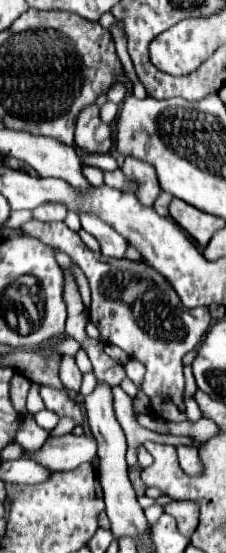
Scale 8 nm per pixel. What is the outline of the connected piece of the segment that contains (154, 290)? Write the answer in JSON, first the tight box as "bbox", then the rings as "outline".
{"bbox":[20,219,210,423],"outline":[[[32,219],[20,229],[24,235],[38,237],[50,247],[64,251],[82,269],[92,291],[90,321],[102,333],[104,343],[118,345],[132,359],[146,365],[146,375],[140,389],[148,395],[154,417],[172,423],[188,421],[184,405],[186,381],[182,373],[182,357],[202,341],[210,325],[208,307],[186,309],[180,303],[176,291],[170,287],[170,283],[146,263],[134,263],[130,259],[108,259],[104,255],[92,253],[82,243],[78,233],[70,231],[64,221],[42,223]]]}

